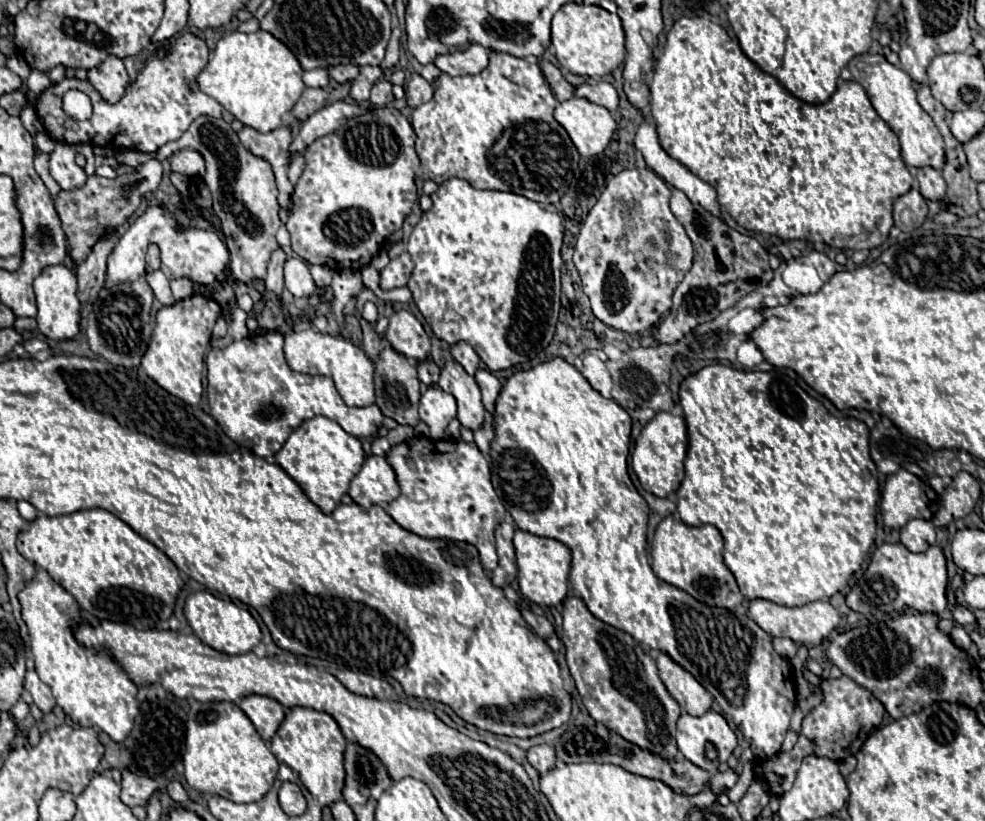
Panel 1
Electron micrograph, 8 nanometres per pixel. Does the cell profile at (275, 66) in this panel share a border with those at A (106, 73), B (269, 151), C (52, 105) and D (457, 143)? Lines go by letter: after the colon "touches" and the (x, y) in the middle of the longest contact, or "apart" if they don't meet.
A: apart
B: touches (263, 132)
C: touches (208, 94)
D: apart

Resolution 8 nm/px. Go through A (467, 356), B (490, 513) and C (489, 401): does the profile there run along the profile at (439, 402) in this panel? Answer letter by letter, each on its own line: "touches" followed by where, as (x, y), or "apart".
A: apart
B: touches (434, 440)
C: apart

